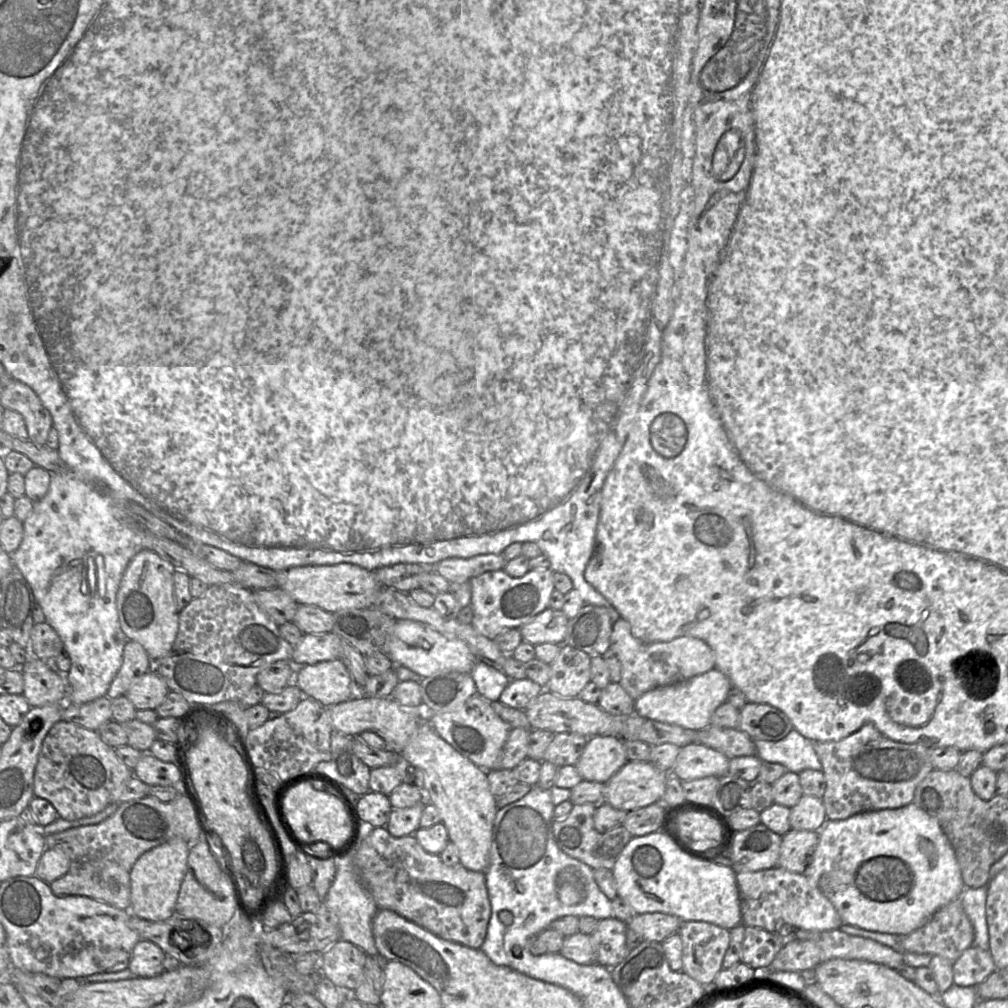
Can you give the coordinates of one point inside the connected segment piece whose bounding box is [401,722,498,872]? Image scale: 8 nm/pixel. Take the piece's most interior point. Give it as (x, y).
(459, 789)

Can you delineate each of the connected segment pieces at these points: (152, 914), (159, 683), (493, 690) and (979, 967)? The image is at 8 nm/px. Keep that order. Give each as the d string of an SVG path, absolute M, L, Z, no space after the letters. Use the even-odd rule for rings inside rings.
M170 840L143 853L130 872L131 905L133 916L160 922L175 913L179 890L187 870L190 845L183 840Z
M152 668L125 693L136 710L155 710L170 692L165 680Z
M481 661L476 662L470 674L477 687L477 694L488 701L499 701L502 691L511 681L503 671Z
M971 946L953 963L953 984L960 987L977 986L997 968L989 950Z

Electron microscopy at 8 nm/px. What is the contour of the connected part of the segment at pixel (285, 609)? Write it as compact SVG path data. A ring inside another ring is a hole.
M281 588L251 590L261 610L278 626L292 622L299 604Z

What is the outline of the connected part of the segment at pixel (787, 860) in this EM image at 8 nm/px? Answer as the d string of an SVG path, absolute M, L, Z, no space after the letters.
M790 829L782 836L777 866L794 873L803 873L818 840L818 831Z

